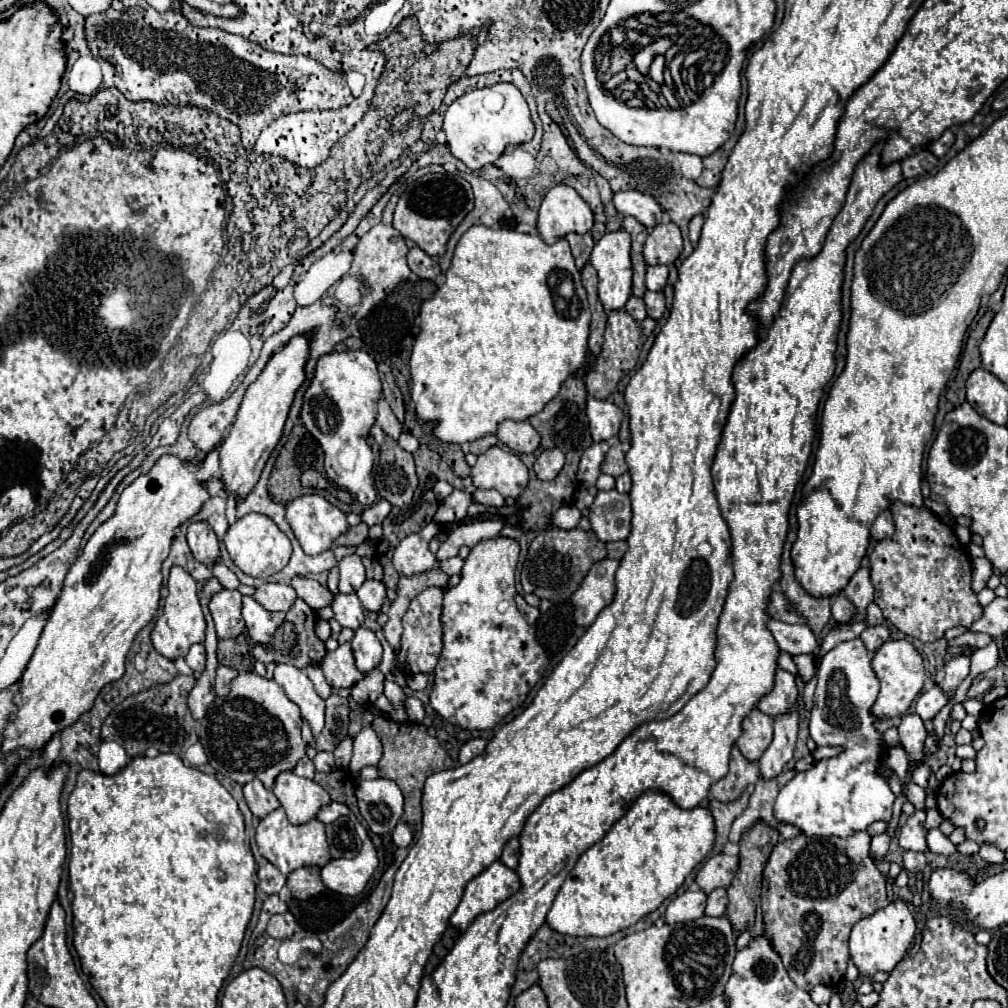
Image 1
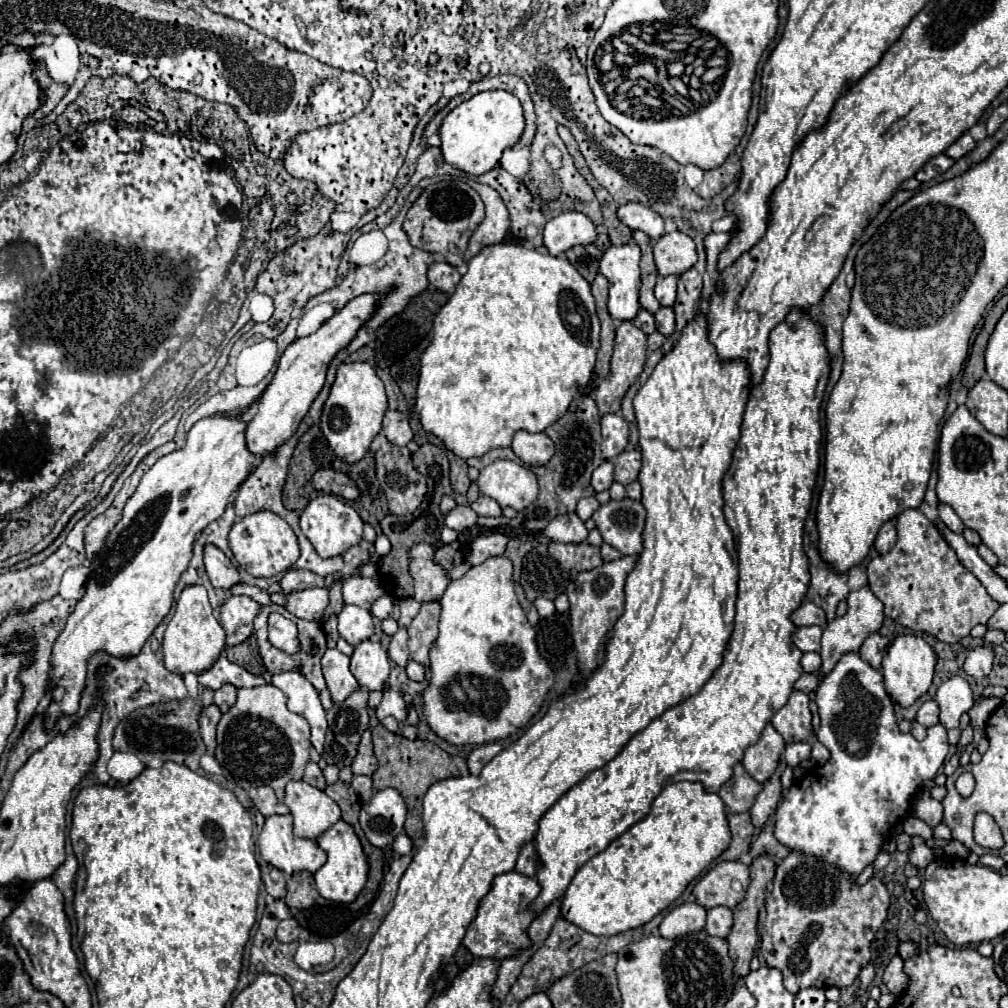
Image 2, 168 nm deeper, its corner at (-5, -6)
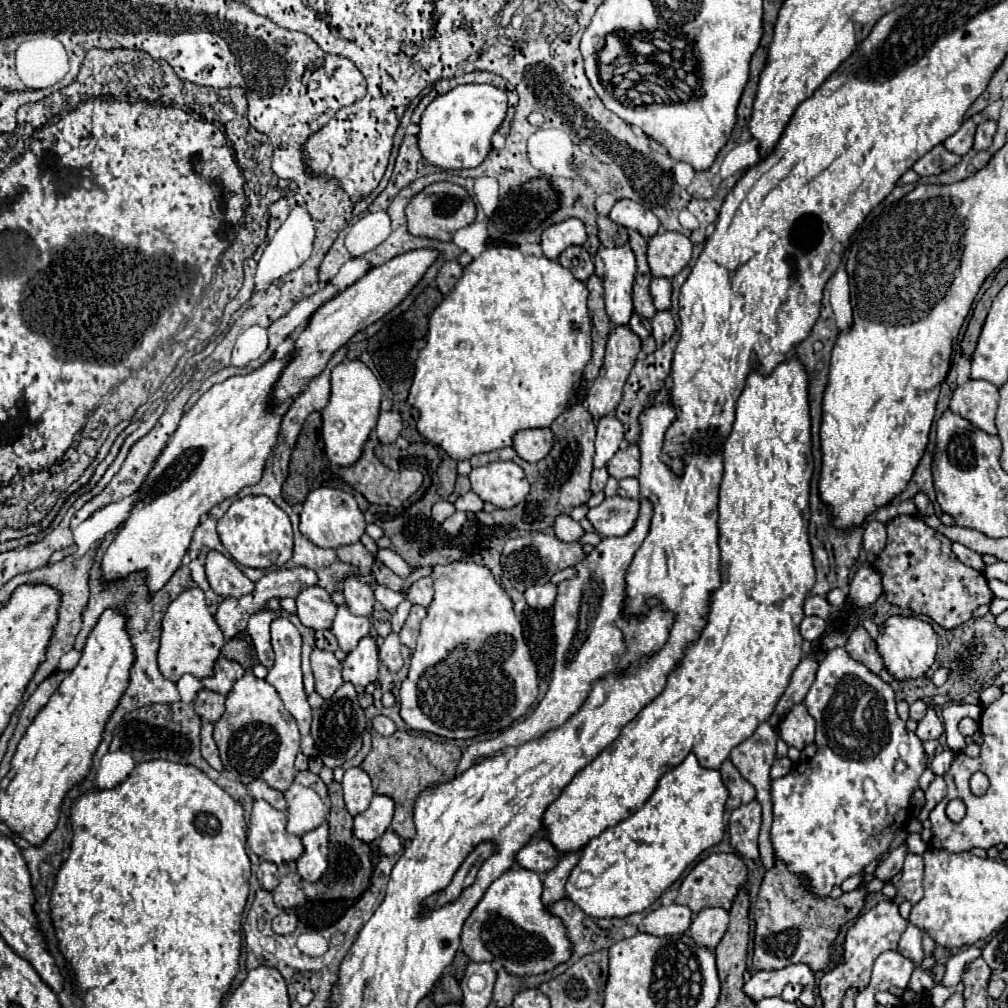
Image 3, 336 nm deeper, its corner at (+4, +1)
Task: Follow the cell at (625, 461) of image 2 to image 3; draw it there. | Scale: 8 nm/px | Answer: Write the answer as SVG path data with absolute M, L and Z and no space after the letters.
M629 444L617 450L617 454L607 462L607 470L609 476L613 476L615 480L623 480L627 476L639 476L639 446Z

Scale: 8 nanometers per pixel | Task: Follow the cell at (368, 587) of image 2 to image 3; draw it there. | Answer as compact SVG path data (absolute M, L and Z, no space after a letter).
M349 578L345 582L345 606L351 610L351 614L355 616L371 616L373 612L373 604L375 604L375 596L373 590L369 588L369 584L359 582L357 578Z

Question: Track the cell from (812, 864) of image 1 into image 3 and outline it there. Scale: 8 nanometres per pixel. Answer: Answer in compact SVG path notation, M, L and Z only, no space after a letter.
M779 862L771 868L761 884L757 896L755 910L755 952L753 952L753 968L755 970L777 970L795 962L809 962L811 970L825 970L831 962L831 942L839 934L839 926L847 920L855 918L865 900L865 888L857 888L841 898L825 898L817 900L803 886L799 876L787 872L787 868Z

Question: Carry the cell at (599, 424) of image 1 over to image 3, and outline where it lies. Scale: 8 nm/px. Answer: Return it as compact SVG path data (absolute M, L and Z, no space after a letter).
M605 416L597 424L597 440L595 440L595 458L593 468L603 468L619 450L623 440L623 424L615 416Z

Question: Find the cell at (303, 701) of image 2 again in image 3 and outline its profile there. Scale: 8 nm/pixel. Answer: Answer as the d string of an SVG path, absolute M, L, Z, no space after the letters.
M275 618L271 624L271 644L275 650L275 664L267 674L267 682L279 692L285 708L289 710L289 714L295 718L299 732L301 732L301 752L305 756L317 756L313 738L309 734L311 728L311 706L307 704L307 694L303 690L303 682L301 682L301 634L299 630L287 620L287 618Z

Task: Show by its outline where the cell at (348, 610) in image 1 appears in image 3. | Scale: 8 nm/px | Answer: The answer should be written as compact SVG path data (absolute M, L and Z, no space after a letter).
M339 606L337 616L333 620L333 626L331 626L331 632L337 636L339 648L345 654L349 654L357 646L357 642L369 634L369 628L371 628L369 618L353 616L347 610L347 606Z

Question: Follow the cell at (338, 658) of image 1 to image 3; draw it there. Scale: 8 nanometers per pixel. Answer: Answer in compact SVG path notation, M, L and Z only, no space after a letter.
M315 648L311 652L311 668L315 674L315 692L325 700L335 694L335 690L343 684L341 678L341 662L333 656L333 652L325 652Z

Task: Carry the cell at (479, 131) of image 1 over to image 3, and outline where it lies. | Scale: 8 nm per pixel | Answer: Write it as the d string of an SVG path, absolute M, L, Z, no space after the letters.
M489 84L457 86L451 92L433 98L433 102L425 108L419 122L417 146L429 164L443 170L475 168L487 158L491 150L491 136L503 122L505 112L507 96L499 88Z

